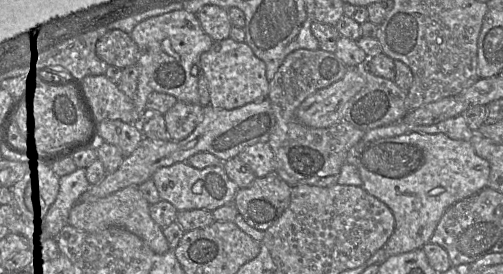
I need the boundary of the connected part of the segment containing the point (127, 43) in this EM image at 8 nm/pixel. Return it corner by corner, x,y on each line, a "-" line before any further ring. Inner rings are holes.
114,29
103,35
96,44
97,56
107,65
124,69
136,65
139,49
130,34

